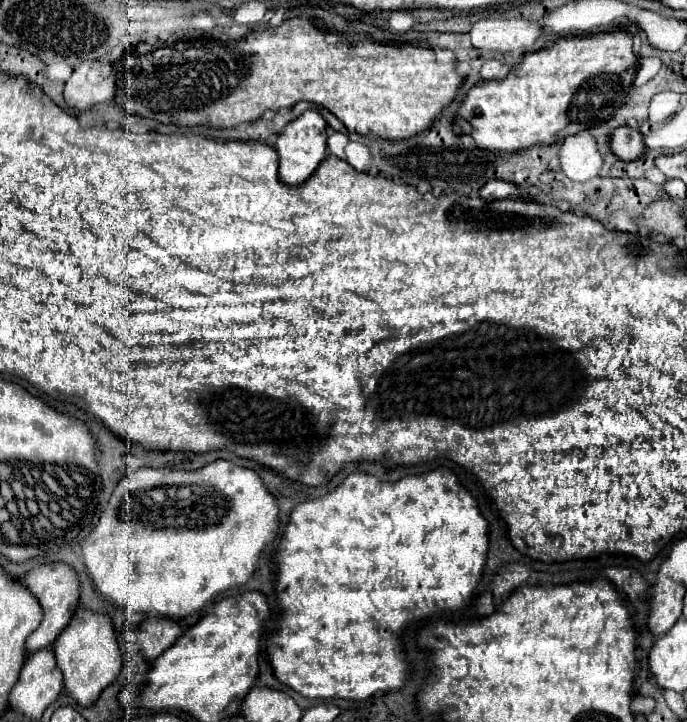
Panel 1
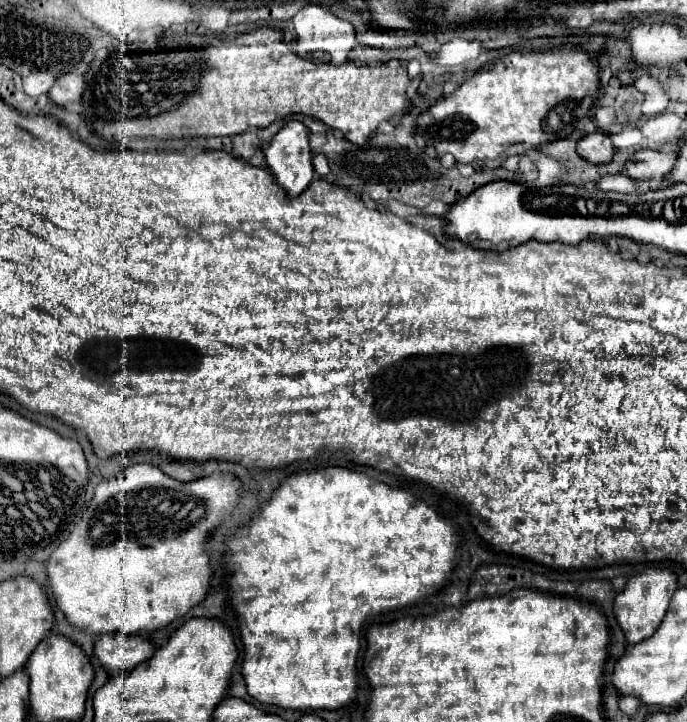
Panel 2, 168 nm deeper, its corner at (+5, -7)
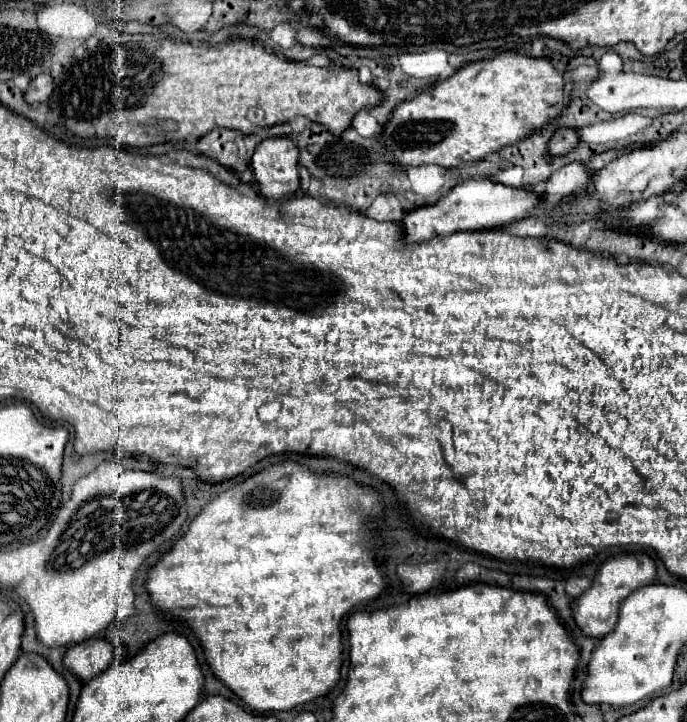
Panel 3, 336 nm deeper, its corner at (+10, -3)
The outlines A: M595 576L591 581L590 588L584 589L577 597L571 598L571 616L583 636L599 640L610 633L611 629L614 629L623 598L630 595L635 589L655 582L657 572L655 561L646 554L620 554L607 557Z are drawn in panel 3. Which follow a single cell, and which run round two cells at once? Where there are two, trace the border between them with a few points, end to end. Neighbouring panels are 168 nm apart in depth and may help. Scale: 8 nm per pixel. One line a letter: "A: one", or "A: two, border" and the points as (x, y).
A: one

